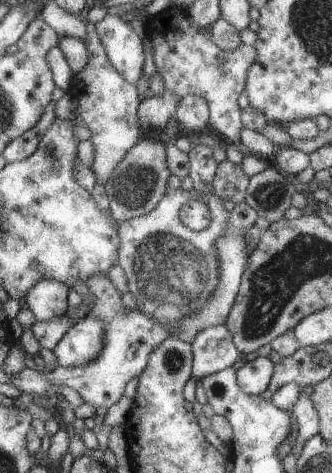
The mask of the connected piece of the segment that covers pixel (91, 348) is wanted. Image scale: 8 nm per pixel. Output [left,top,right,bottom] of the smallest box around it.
[53,316,103,367]

